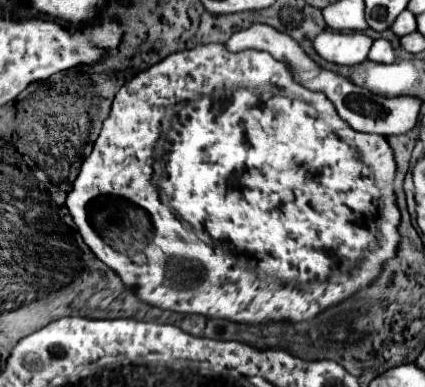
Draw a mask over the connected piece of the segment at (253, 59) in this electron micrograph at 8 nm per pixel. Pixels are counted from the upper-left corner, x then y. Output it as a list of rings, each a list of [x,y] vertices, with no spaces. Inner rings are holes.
[[[205,44],[191,50],[175,52],[121,86],[113,100],[111,114],[103,122],[103,130],[93,146],[93,152],[85,158],[81,172],[73,182],[73,190],[67,196],[67,208],[85,244],[93,248],[93,254],[111,270],[115,270],[121,276],[123,284],[131,288],[145,304],[157,306],[161,310],[203,314],[209,318],[227,318],[245,324],[261,324],[267,320],[301,322],[317,316],[321,310],[365,288],[383,271],[382,266],[387,258],[395,254],[399,240],[399,210],[393,196],[393,178],[395,160],[387,140],[379,134],[355,132],[337,116],[333,104],[325,98],[325,94],[309,92],[307,88],[299,86],[293,80],[287,64],[275,60],[267,52],[245,50],[231,54],[225,50],[223,44]],[[155,164],[167,176],[163,178],[161,186],[151,182],[151,176],[155,176]]]

